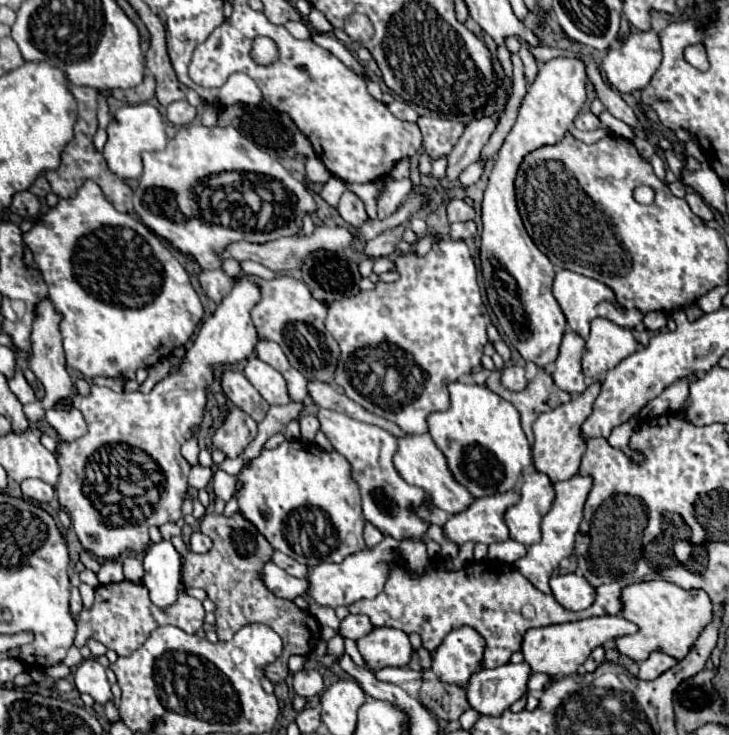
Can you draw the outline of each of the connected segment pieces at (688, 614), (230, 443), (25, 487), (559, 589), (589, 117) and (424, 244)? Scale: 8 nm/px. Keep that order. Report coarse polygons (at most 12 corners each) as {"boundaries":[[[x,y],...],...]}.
{"boundaries":[[[670,581],[622,589],[622,617],[636,635],[620,655],[684,659],[712,619],[702,589]],[[240,407],[226,411],[214,447],[236,457],[256,437],[256,421]],[[42,479],[22,481],[22,493],[32,501],[50,501],[54,487]],[[554,575],[554,599],[566,611],[594,603],[594,589],[582,575]],[[586,111],[576,117],[576,129],[590,131],[600,127],[600,119]],[[428,235],[418,239],[415,245],[416,254],[425,256],[432,249],[437,238]]]}

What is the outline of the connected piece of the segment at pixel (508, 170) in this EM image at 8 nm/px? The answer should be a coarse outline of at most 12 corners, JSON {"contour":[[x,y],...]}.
{"contour":[[578,59],[538,69],[494,155],[482,201],[488,303],[538,367],[566,317],[554,267],[516,207],[530,151],[556,145],[586,101]]}

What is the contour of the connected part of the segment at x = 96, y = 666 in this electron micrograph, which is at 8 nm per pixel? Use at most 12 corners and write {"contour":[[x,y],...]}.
{"contour":[[96,659],[78,665],[76,687],[94,701],[112,699],[106,669]]}

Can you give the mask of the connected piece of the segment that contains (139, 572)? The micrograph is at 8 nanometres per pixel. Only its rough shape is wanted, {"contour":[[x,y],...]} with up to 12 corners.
{"contour":[[124,555],[124,577],[140,583],[144,577],[142,561],[134,555]]}

